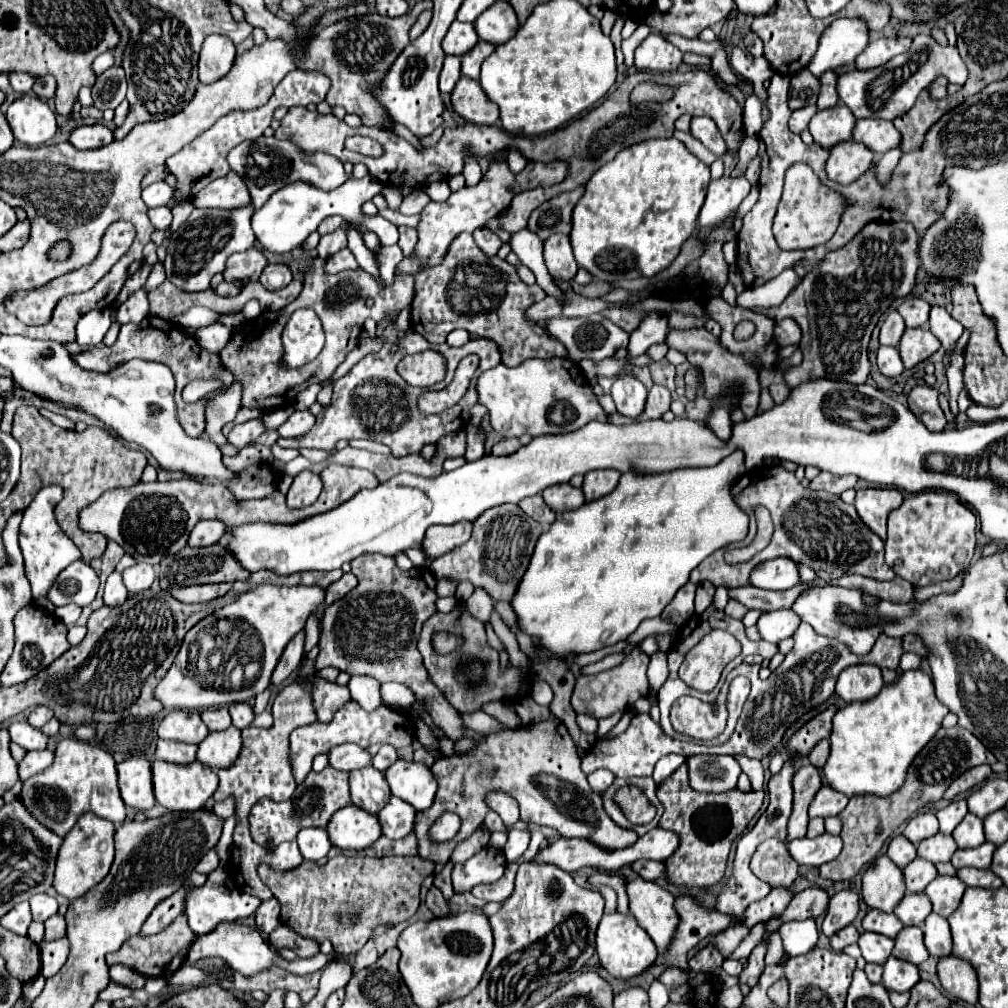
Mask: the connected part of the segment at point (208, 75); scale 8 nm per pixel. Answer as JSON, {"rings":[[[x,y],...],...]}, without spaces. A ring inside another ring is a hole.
{"rings":[[[209,35],[199,55],[199,81],[215,83],[225,77],[235,61],[235,45],[225,35]]]}

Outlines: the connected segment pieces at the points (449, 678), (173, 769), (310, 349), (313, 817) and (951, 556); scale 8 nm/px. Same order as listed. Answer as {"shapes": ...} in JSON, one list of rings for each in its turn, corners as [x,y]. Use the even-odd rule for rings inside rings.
{"shapes":[[[[457,601],[457,605],[453,607],[451,613],[435,613],[423,623],[423,629],[421,629],[421,635],[417,641],[417,649],[421,651],[421,655],[425,659],[425,669],[429,671],[431,681],[441,689],[445,699],[461,713],[477,711],[487,701],[501,701],[503,697],[521,697],[521,693],[523,693],[527,675],[515,667],[509,667],[505,673],[499,671],[499,653],[487,643],[483,621],[475,619],[467,611],[463,601]],[[437,629],[447,629],[451,633],[463,635],[467,639],[463,649],[459,649],[451,655],[445,655],[445,657],[435,655],[435,651],[431,649],[429,637]]],[[[153,761],[153,787],[157,801],[169,811],[197,811],[205,805],[209,797],[213,797],[217,789],[217,773],[211,767],[205,767],[199,761],[189,765],[175,765],[167,761]]],[[[295,311],[283,331],[283,357],[279,365],[285,369],[303,367],[319,355],[323,341],[323,327],[315,311]]],[[[325,767],[321,773],[309,773],[303,783],[297,785],[293,797],[285,803],[275,803],[269,799],[261,799],[255,803],[255,807],[249,813],[249,829],[251,839],[259,845],[265,845],[267,839],[273,841],[273,845],[279,845],[283,841],[295,841],[295,835],[305,827],[325,827],[331,819],[331,815],[345,807],[349,803],[349,773],[335,771],[333,767]]],[[[925,491],[907,497],[889,515],[885,563],[913,587],[953,579],[965,571],[975,553],[975,513],[947,491]]]]}

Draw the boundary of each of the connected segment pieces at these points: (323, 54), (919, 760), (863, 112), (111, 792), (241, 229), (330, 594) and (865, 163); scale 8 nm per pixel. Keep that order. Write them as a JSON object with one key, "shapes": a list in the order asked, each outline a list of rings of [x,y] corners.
{"shapes":[[[[419,1],[401,17],[387,17],[379,13],[365,13],[347,19],[339,19],[333,25],[315,29],[309,39],[301,41],[297,51],[297,69],[317,71],[331,79],[325,101],[335,107],[343,107],[347,113],[357,113],[361,121],[369,127],[379,127],[393,131],[395,119],[389,115],[387,107],[377,101],[375,89],[381,85],[381,79],[387,75],[395,59],[401,55],[403,47],[409,45],[409,29],[417,21],[419,13],[431,9],[431,1]]],[[[955,725],[951,729],[939,729],[935,739],[923,747],[923,751],[915,757],[915,763],[911,763],[911,771],[907,773],[907,783],[895,791],[895,795],[889,795],[885,799],[875,799],[875,795],[863,795],[863,797],[851,797],[849,805],[839,813],[839,819],[843,821],[843,851],[839,859],[833,859],[831,863],[825,863],[819,867],[821,877],[829,881],[849,881],[853,879],[861,867],[875,859],[883,843],[889,839],[889,835],[903,825],[919,807],[925,807],[927,803],[939,801],[945,793],[945,789],[959,777],[963,771],[977,767],[977,765],[991,765],[995,763],[995,757],[991,751],[967,729]]],[[[917,35],[913,39],[913,45],[907,53],[891,59],[891,63],[871,69],[871,71],[851,71],[839,77],[837,91],[841,101],[853,111],[857,119],[887,119],[893,121],[899,115],[907,113],[921,89],[931,85],[935,77],[947,77],[949,83],[965,85],[969,77],[969,69],[955,47],[941,47],[931,35]]],[[[67,737],[57,745],[51,769],[27,779],[21,797],[23,803],[27,803],[27,809],[57,835],[67,835],[85,813],[95,813],[113,823],[125,821],[125,803],[117,787],[115,759],[101,747],[93,747],[77,737]]],[[[253,205],[237,209],[193,209],[189,219],[171,235],[167,245],[167,257],[163,261],[167,279],[183,291],[209,289],[213,275],[223,273],[229,255],[235,251],[247,251],[255,243],[251,229]]],[[[345,573],[339,581],[331,583],[327,589],[325,589],[325,603],[335,603],[337,599],[341,599],[343,595],[347,595],[351,589],[357,587],[357,577],[353,573]]],[[[845,141],[829,151],[827,175],[835,183],[849,185],[857,181],[871,165],[873,165],[873,153],[869,151],[869,147],[857,141]]]]}

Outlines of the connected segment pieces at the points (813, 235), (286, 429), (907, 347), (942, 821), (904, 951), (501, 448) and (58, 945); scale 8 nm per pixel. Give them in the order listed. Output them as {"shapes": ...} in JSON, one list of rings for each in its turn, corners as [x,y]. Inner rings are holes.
{"shapes":[[[[797,163],[787,169],[785,189],[779,203],[779,211],[775,217],[775,233],[777,243],[783,249],[811,249],[821,243],[827,243],[837,229],[839,215],[845,207],[845,201],[833,189],[821,185],[811,167]]],[[[295,411],[279,429],[277,433],[281,437],[301,437],[307,433],[315,423],[315,417],[309,411]]],[[[917,327],[917,329],[905,329],[897,349],[901,353],[903,365],[911,369],[919,361],[929,359],[939,347],[941,347],[939,339],[935,339],[935,335],[931,335],[927,327]]],[[[957,797],[955,801],[951,801],[951,805],[947,805],[945,809],[937,811],[937,819],[939,819],[939,831],[943,835],[951,835],[955,831],[955,827],[963,821],[963,815],[967,815],[967,801],[963,797]]],[[[903,927],[895,937],[893,957],[901,961],[909,961],[913,965],[921,965],[929,957],[923,945],[923,931],[919,927]]],[[[525,437],[523,439],[501,439],[499,443],[495,443],[493,445],[493,449],[491,449],[491,455],[511,455],[511,453],[515,453],[521,445],[525,443]]],[[[59,939],[59,941],[53,941],[53,943],[41,943],[39,949],[45,949],[45,951],[41,951],[41,975],[43,977],[51,977],[67,961],[69,941],[67,939]]]]}

